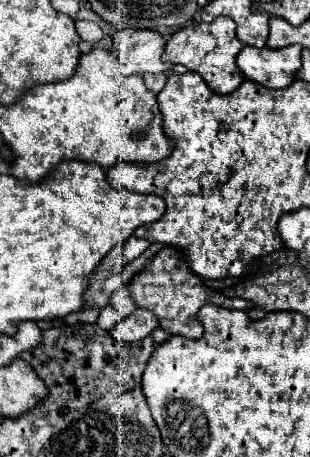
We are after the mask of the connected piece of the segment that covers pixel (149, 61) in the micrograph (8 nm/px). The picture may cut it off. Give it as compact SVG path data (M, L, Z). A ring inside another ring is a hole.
M125 28L112 36L113 50L119 60L119 70L125 76L163 72L169 64L161 62L161 52L167 38L154 30Z

